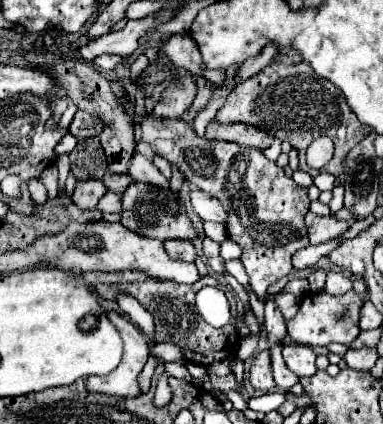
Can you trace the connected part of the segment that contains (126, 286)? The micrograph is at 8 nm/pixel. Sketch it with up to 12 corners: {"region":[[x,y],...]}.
{"region":[[85,272],[101,298],[137,298],[155,340],[211,366],[239,350],[233,324],[211,328],[195,310],[199,284],[145,274]]}

